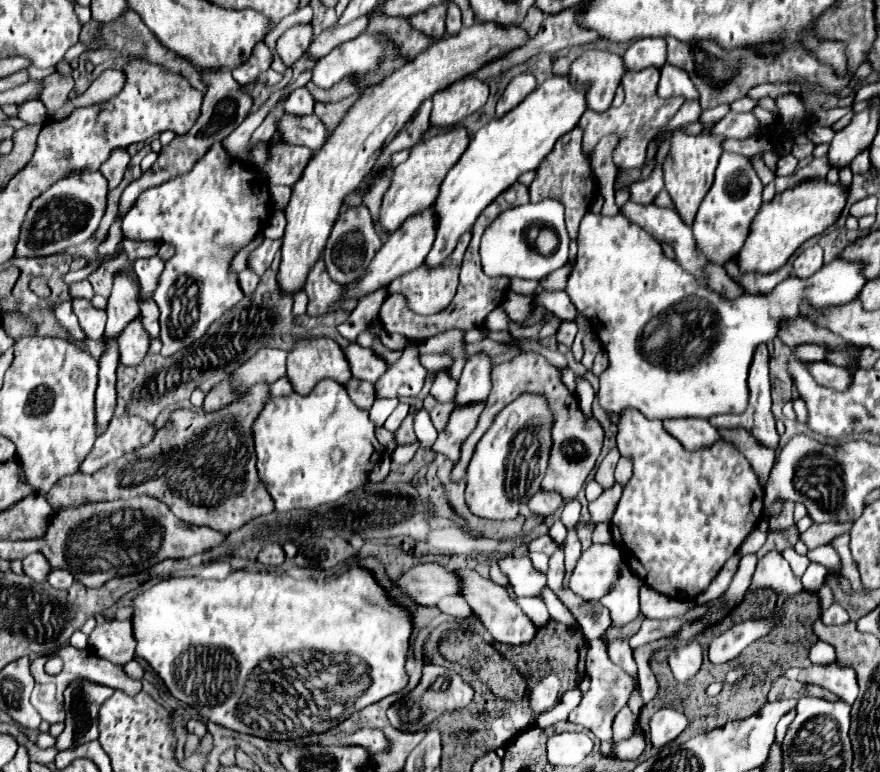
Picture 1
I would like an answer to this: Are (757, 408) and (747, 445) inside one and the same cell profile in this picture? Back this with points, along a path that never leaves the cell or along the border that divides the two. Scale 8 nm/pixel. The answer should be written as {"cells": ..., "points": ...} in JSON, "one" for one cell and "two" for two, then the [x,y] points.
{"cells":"two","points":[[719,429],[743,428],[760,444],[776,451]]}

